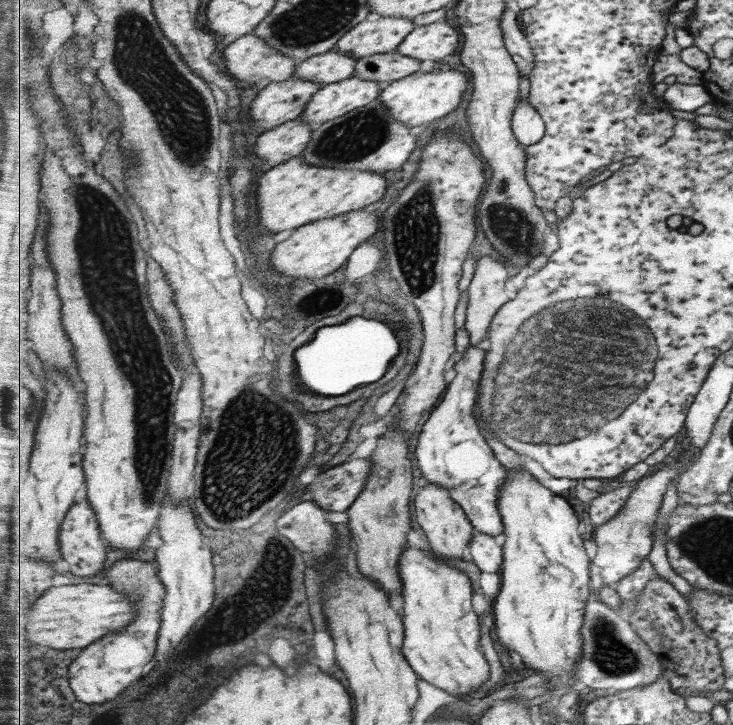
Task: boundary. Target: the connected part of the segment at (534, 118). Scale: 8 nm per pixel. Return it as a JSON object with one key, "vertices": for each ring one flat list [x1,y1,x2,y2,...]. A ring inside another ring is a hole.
{"vertices":[[529,97,521,98,511,128,519,144,524,145,525,148,538,144,546,136,546,123,537,109,531,106]]}

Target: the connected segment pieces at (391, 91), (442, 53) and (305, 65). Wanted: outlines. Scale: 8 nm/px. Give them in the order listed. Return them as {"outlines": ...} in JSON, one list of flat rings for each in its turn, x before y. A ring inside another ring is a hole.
{"outlines":[[[436,69,431,73,417,71,387,85,381,92,379,100,390,110,396,120,415,128,455,112,461,106,468,90,470,90,469,75,467,76,465,72,454,69,444,72]],[[442,19,415,28,397,50,421,61,433,60,439,64,450,57,459,48,459,44,461,34]],[[335,49,300,62,294,74,328,85,351,78,357,68,357,62,355,57]]]}

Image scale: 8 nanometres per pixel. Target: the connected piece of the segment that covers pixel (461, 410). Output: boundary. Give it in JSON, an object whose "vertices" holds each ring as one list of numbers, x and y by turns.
{"vertices":[[473,344,463,352,454,368,449,388,446,388,445,397,433,409,433,414,417,438,414,456,426,480,447,488,457,504,464,508,477,531,503,539,505,523,499,508,499,494,507,482,508,469,489,445,474,410,479,398,485,352,483,345]]}

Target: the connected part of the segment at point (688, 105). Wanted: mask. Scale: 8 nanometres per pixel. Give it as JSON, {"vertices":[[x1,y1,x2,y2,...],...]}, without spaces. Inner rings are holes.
{"vertices":[[674,82,663,94,663,100,671,104,671,108,685,109,695,113,706,104,715,103,715,98,704,85,689,85]]}

